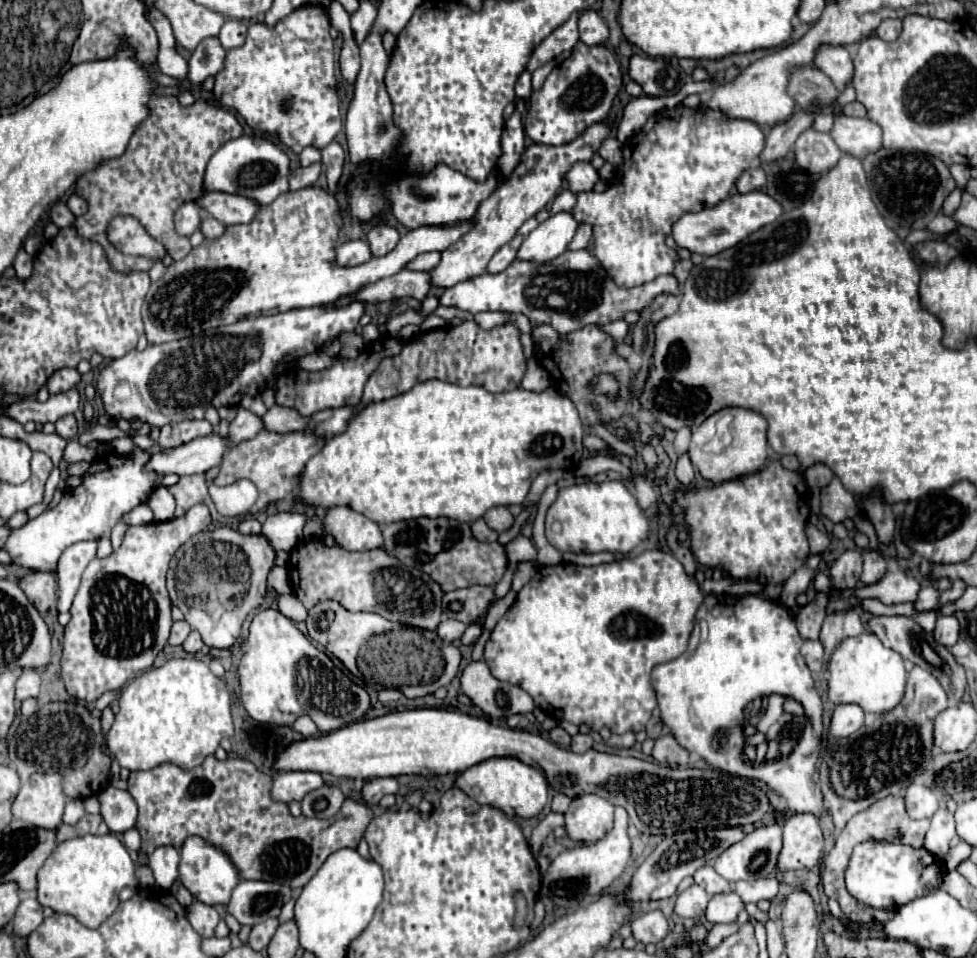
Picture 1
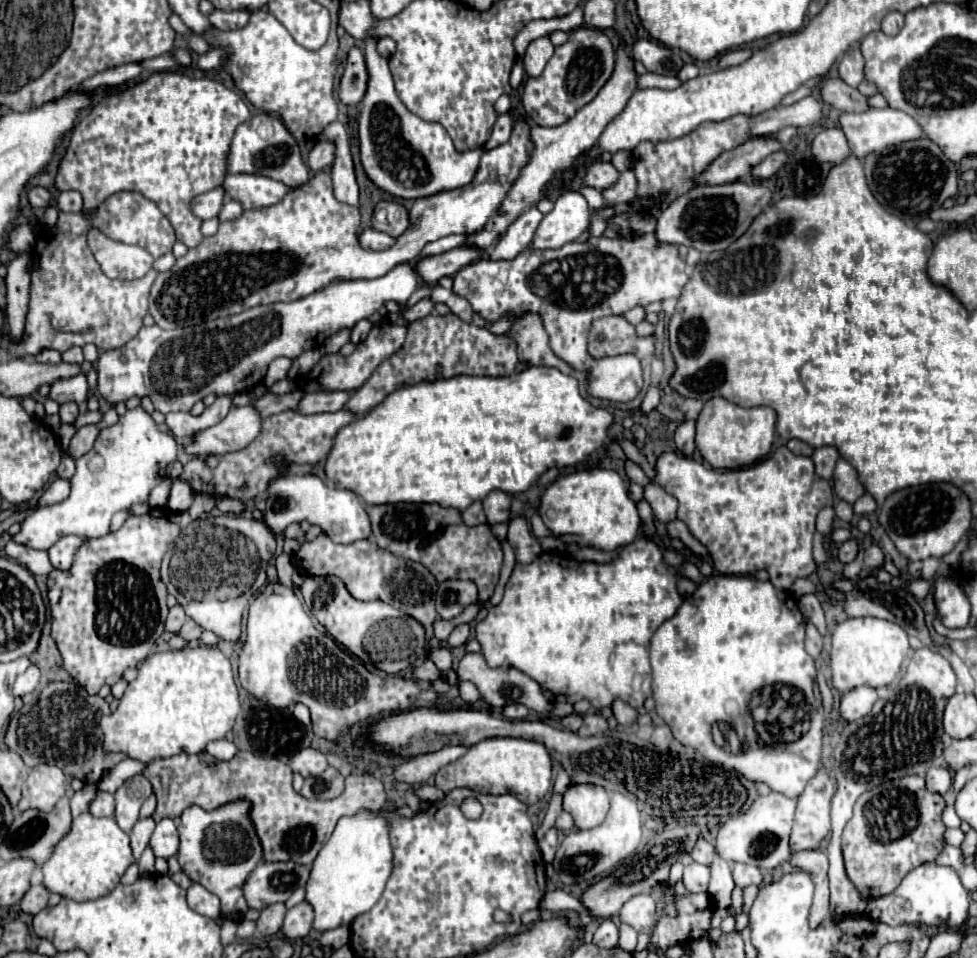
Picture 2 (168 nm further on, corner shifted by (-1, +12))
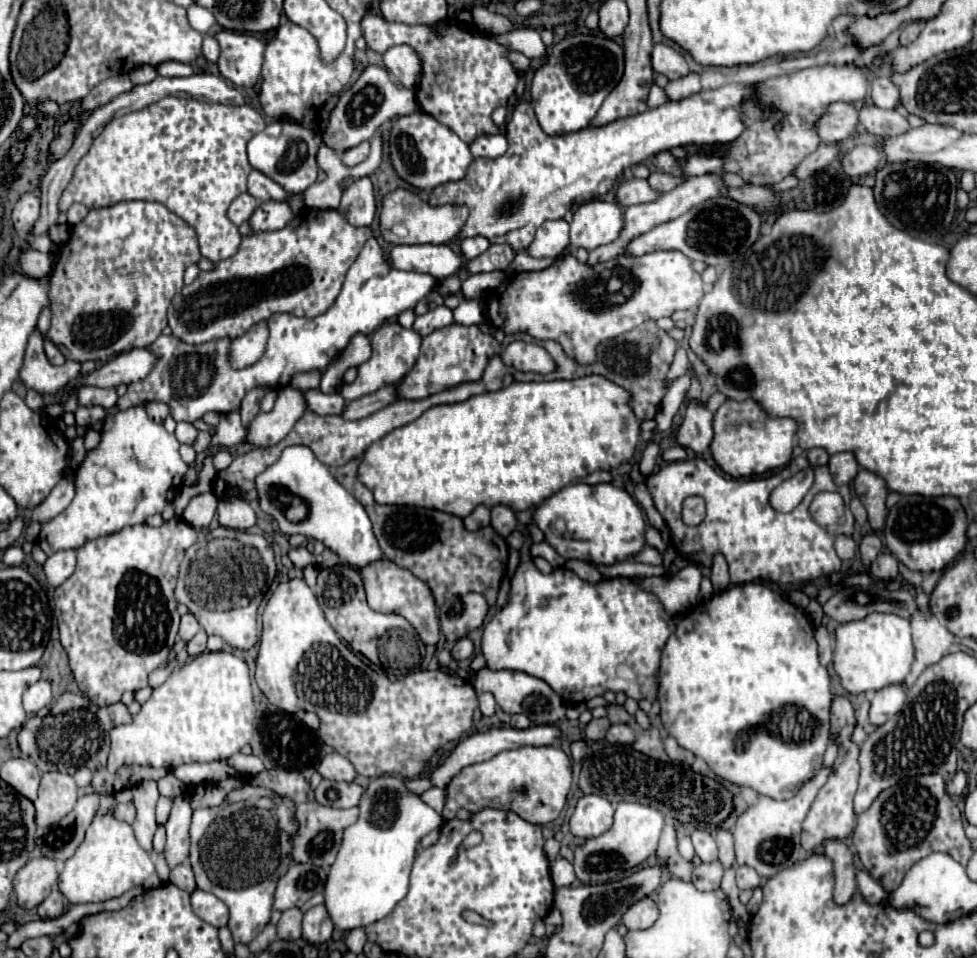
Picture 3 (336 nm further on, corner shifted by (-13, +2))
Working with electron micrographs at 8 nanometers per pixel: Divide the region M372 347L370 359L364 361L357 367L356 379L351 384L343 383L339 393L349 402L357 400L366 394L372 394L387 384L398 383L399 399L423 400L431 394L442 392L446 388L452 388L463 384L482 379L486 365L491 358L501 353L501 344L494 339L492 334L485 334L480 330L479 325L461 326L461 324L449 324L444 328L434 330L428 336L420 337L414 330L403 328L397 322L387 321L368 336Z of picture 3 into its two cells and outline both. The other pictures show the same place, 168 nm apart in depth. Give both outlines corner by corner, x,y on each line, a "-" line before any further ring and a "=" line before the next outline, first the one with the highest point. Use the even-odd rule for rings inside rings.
387,321
379,326
378,329
368,336
372,347
370,359
364,361
357,367
356,379
351,384
343,383
339,393
349,402
357,400
366,394
372,394
387,384
400,383
402,378
412,370
421,353
420,334
414,330
403,328
397,322
=
449,324
444,328
434,330
421,340
421,353
412,370
398,383
399,399
423,400
431,394
482,379
486,365
491,358
501,353
501,344
492,334
485,334
479,325
461,326

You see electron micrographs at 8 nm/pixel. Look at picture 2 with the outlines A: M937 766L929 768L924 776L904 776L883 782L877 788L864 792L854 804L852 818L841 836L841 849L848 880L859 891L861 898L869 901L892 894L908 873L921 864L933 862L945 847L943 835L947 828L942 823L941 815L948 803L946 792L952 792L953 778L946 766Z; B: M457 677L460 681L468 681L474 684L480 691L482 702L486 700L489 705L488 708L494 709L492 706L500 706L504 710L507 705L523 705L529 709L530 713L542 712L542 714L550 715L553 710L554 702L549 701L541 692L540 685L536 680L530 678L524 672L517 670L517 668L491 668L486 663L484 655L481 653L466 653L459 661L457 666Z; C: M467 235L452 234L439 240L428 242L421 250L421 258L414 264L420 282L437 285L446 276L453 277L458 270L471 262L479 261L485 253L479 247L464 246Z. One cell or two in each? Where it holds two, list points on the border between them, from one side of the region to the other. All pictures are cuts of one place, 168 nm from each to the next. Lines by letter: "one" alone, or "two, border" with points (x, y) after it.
A: two, border (924, 776), (924, 785), (929, 791), (945, 796)
B: one
C: two, border (462, 245), (460, 244), (448, 251), (421, 257)

